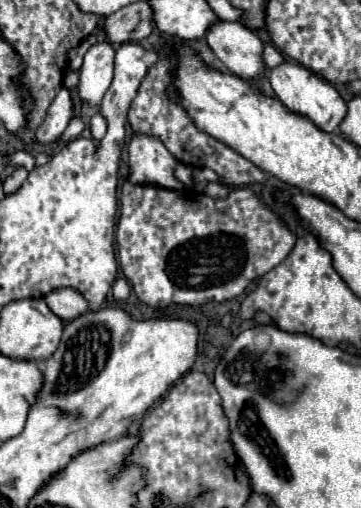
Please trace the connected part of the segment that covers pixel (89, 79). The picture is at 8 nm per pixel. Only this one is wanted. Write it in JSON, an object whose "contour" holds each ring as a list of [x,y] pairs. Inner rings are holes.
{"contour":[[[109,41],[93,43],[87,49],[83,67],[79,69],[79,95],[89,105],[99,105],[105,91],[109,89],[113,79],[113,59],[115,49]]]}

